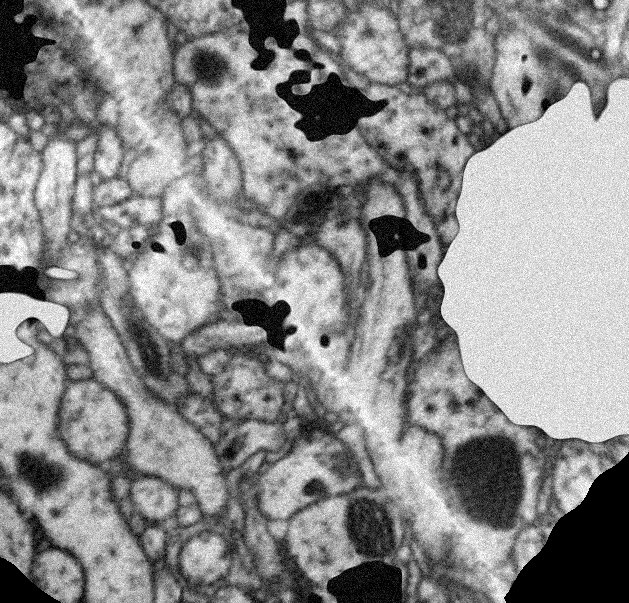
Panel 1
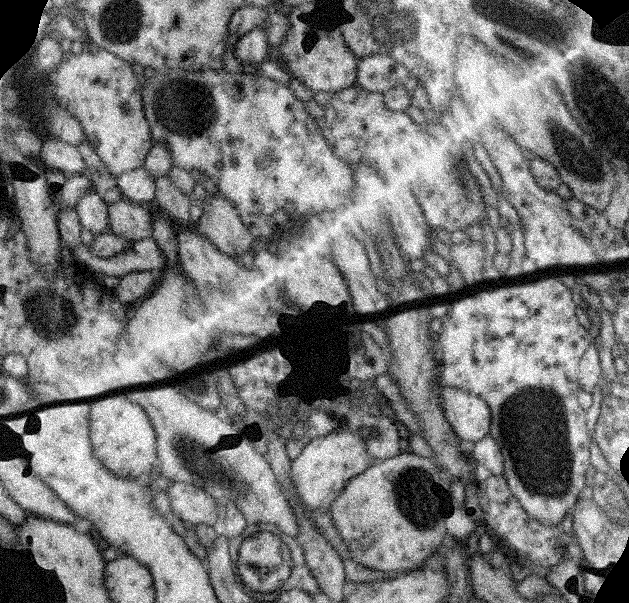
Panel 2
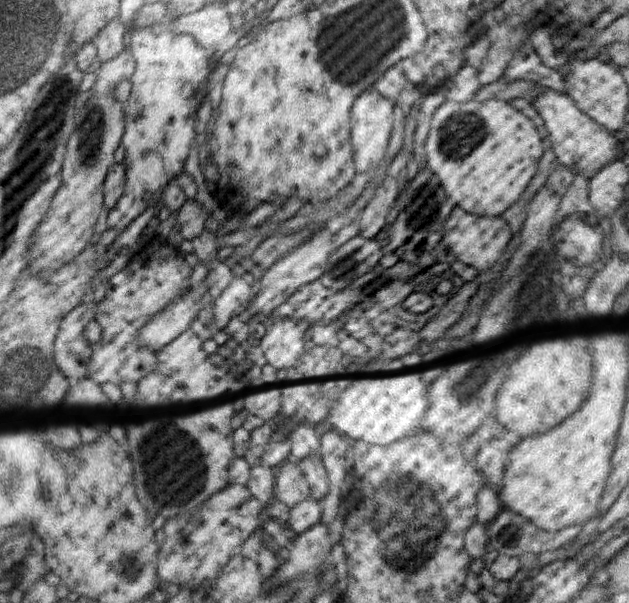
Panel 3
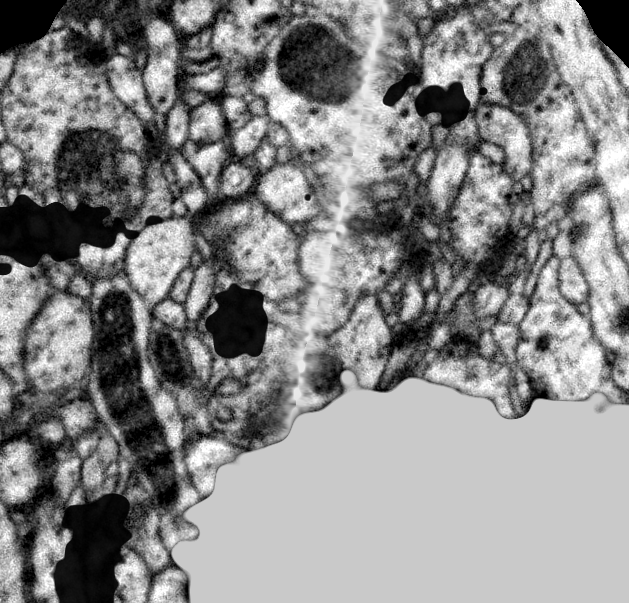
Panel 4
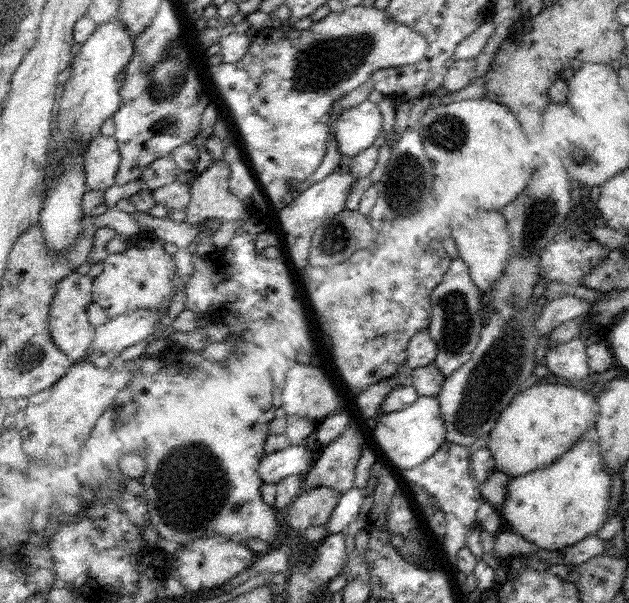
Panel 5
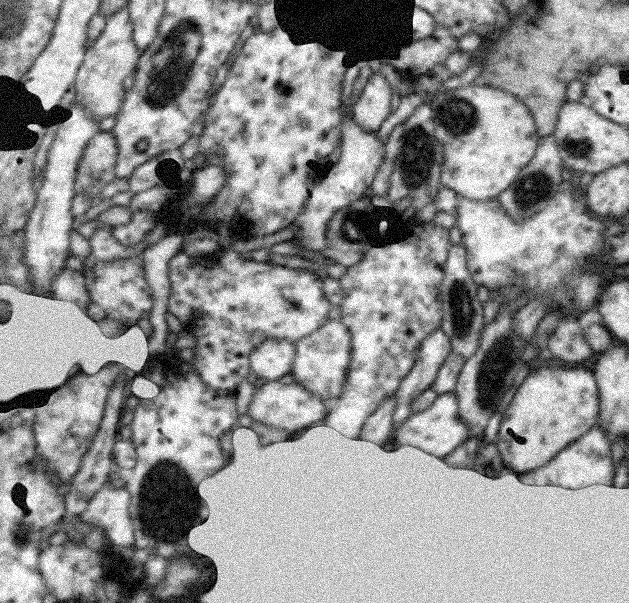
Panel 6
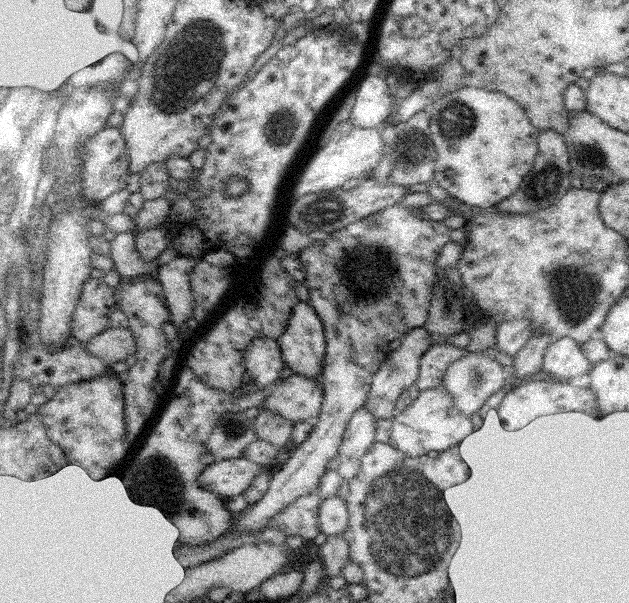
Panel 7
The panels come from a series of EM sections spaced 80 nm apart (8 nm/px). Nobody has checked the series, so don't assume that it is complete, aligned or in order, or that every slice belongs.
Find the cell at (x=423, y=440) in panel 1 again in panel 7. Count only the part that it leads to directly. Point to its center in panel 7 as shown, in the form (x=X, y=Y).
(x=376, y=100)

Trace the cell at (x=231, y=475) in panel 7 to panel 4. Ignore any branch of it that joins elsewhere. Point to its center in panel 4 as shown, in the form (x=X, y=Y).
(x=242, y=141)

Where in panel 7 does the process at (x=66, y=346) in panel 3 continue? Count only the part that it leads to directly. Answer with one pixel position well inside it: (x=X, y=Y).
(x=93, y=317)

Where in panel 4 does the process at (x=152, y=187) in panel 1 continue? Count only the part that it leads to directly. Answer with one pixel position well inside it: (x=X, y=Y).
(x=206, y=125)

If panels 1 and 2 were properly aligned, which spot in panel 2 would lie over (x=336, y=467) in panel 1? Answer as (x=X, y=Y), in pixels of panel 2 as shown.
(x=371, y=440)

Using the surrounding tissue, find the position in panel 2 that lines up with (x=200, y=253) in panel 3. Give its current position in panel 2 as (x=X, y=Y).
(x=443, y=240)

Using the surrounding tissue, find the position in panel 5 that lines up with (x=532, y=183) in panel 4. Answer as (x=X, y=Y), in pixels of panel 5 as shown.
(x=76, y=266)

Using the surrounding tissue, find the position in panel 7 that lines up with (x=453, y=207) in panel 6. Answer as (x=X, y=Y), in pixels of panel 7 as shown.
(x=448, y=210)

